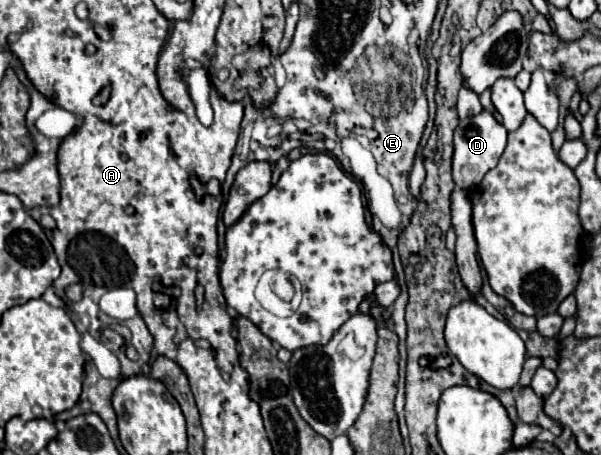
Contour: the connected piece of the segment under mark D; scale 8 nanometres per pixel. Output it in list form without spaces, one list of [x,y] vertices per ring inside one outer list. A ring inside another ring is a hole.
[[[480,113],[478,117],[470,117],[458,123],[454,131],[454,163],[452,163],[452,179],[456,187],[470,191],[474,189],[484,175],[496,167],[504,147],[506,147],[506,135],[508,131],[488,113]]]

